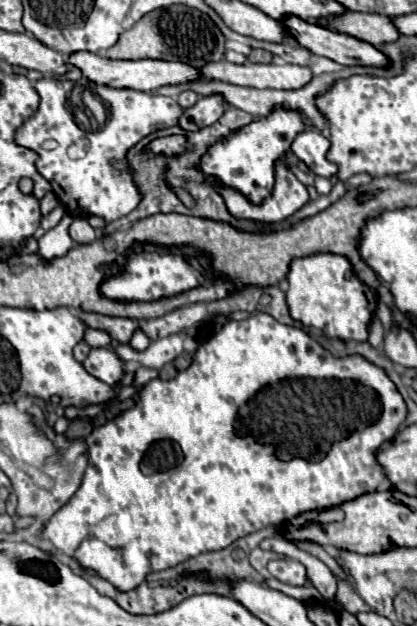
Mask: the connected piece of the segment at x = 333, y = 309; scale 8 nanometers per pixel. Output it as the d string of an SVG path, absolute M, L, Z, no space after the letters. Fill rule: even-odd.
M314 253L308 257L292 259L286 279L290 283L286 301L290 315L296 321L322 329L328 337L354 341L368 339L368 327L376 309L376 293L358 279L352 263L344 255Z

